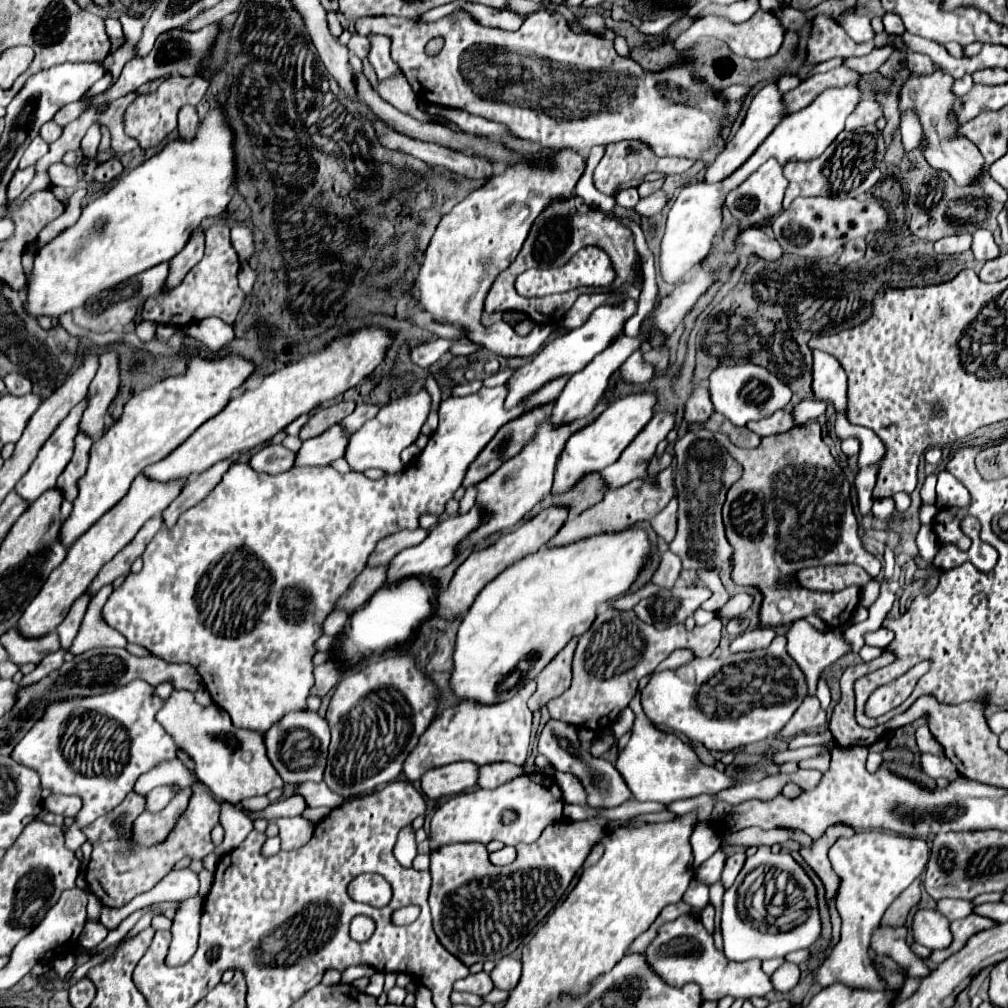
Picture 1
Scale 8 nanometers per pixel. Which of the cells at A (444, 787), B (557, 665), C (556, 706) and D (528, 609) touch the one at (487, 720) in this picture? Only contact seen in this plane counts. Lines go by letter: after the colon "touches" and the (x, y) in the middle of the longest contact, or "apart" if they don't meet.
A: touches (451, 763)
B: touches (530, 696)
C: apart
D: touches (501, 701)

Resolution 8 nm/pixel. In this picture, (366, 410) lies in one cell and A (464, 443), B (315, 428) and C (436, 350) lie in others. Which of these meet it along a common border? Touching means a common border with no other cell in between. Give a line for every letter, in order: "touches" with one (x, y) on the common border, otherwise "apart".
A: apart
B: touches (348, 414)
C: apart

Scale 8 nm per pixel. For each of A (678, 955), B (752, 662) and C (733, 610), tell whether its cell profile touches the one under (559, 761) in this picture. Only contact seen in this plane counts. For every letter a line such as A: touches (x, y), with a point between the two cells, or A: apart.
A: apart
B: apart
C: apart

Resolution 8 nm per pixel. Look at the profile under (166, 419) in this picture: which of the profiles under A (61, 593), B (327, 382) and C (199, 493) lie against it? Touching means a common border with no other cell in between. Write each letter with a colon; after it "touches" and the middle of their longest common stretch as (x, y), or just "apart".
A: touches (109, 509)
B: touches (186, 439)
C: apart

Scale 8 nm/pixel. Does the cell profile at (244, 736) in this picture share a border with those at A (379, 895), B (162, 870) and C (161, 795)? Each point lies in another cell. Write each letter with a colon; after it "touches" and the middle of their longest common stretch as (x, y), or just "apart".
A: apart
B: touches (206, 785)
C: apart

